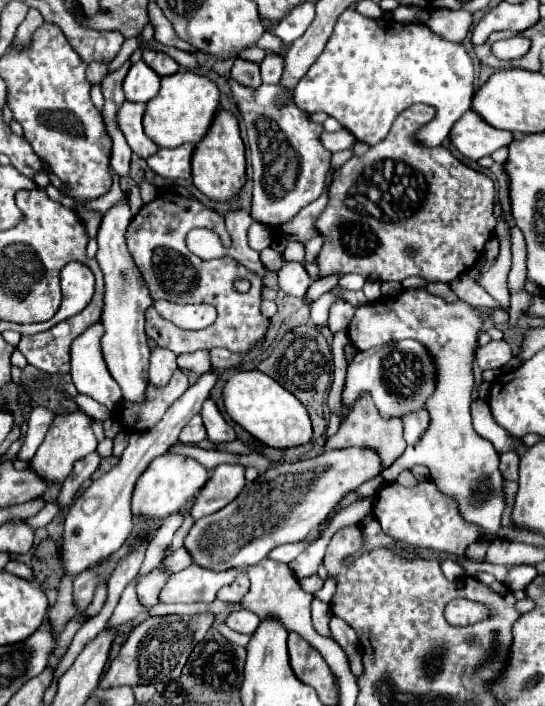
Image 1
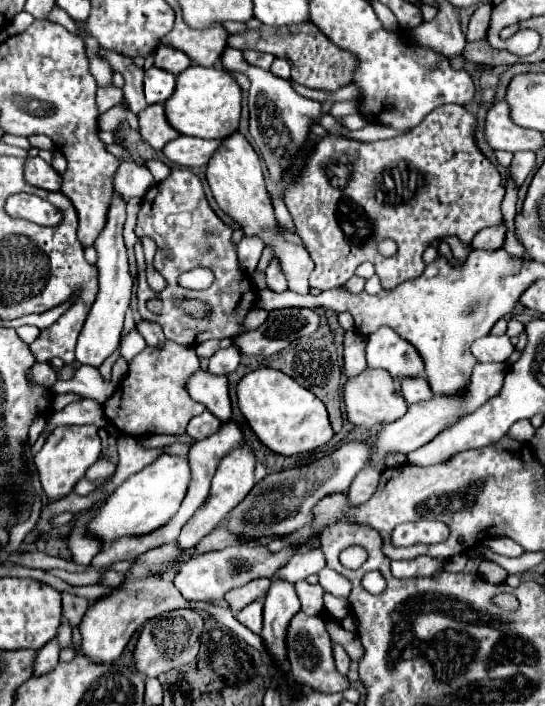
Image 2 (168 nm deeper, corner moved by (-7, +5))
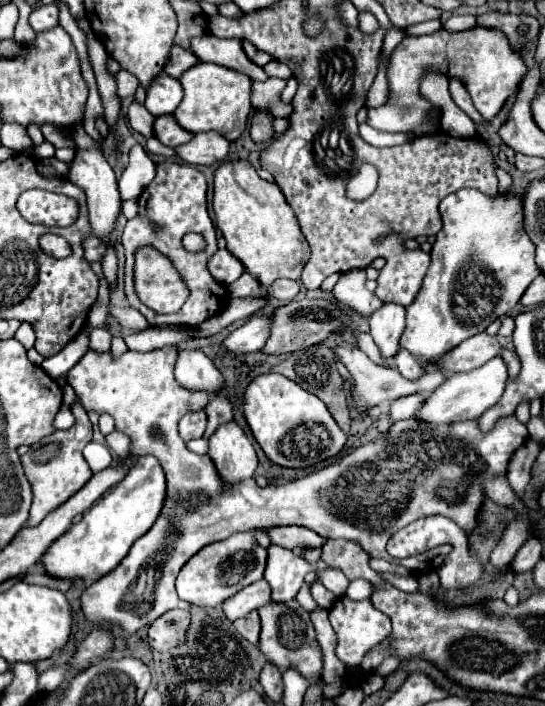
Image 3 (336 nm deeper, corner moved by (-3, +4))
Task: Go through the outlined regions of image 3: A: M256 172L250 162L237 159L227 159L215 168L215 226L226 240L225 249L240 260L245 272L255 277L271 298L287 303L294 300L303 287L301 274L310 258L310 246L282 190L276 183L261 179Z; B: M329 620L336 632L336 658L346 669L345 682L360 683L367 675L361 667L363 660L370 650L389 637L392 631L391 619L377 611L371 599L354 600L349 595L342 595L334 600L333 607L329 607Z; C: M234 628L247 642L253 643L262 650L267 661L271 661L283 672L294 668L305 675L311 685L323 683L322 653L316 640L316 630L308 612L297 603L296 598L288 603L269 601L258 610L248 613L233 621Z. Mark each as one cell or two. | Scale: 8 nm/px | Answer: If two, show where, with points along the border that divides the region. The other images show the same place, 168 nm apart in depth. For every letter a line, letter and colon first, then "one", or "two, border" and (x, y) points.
A: two, border (299, 281), (281, 277), (265, 290)
B: one
C: two, border (258, 610), (260, 619), (258, 645)

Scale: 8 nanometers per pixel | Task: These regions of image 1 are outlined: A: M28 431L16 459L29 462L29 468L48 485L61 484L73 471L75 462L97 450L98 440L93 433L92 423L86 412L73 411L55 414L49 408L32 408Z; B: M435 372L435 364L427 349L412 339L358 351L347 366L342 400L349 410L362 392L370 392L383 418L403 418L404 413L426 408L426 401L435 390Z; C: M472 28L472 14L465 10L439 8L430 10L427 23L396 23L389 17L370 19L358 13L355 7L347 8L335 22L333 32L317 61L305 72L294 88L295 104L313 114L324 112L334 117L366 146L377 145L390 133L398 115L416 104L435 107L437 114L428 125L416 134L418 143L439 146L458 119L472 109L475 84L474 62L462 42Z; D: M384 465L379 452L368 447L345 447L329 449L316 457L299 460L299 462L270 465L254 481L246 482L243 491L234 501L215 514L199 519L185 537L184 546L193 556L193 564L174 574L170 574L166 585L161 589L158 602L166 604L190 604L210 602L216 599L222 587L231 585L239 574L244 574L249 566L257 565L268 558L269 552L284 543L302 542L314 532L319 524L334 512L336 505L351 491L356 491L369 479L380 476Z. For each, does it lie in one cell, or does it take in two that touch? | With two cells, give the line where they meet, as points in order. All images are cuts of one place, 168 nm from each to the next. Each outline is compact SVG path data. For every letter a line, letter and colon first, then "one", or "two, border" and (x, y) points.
A: two, border (56, 414), (48, 426), (43, 440), (29, 461)
B: one
C: two, border (423, 24), (440, 37), (448, 41), (461, 43)
D: two, border (193, 564), (215, 570), (224, 570), (232, 567), (242, 567), (244, 569)

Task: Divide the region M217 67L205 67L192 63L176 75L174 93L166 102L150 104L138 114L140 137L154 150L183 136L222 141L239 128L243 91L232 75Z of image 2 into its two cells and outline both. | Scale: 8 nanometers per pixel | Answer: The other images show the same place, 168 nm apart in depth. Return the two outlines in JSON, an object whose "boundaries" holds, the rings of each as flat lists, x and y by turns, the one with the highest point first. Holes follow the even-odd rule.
{"boundaries":[[[192,63,176,75,174,93,164,102,164,112,180,135,222,141,238,130,243,91,232,75,221,68]],[[164,103,150,104,137,118,140,137,156,151,161,151,164,145,181,136,166,120]]]}

